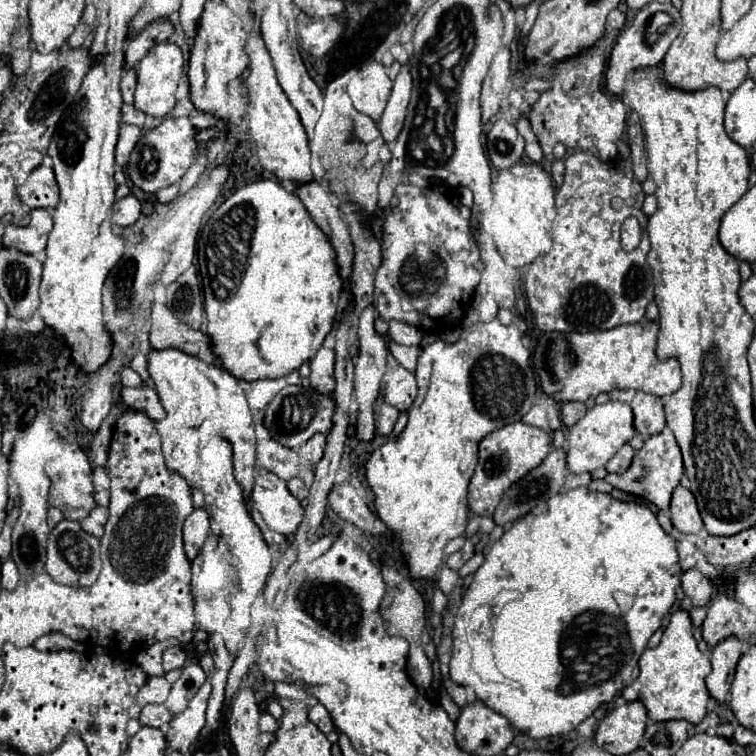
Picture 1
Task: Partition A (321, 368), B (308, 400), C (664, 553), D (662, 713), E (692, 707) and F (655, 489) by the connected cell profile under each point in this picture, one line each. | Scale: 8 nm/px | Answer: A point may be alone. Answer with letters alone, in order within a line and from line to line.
A
B
C
D E
F

